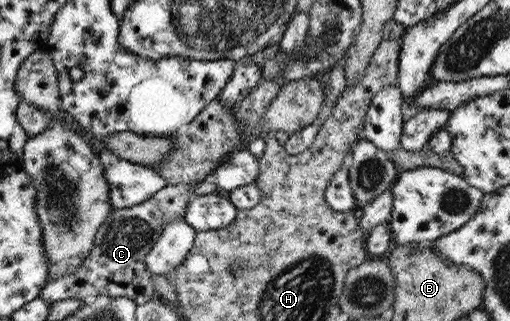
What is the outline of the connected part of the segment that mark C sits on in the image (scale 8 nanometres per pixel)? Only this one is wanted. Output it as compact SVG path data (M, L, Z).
M199 180L175 185L167 184L162 190L153 194L150 199L141 204L112 211L96 233L94 246L90 254L82 261L82 264L75 271L46 282L45 287L40 291L39 297L53 303L66 299L86 301L88 298L93 299L98 295L125 296L131 298L137 305L158 297L154 290L154 283L152 283L153 275L148 273L145 265L145 255L152 248L154 241L160 236L167 224L170 224L173 220L185 218L186 204L194 196L192 188L198 183Z

